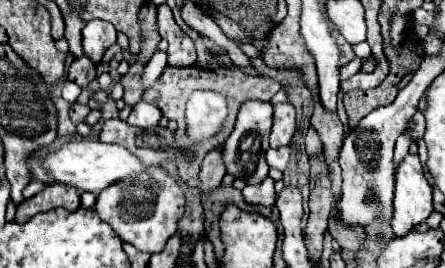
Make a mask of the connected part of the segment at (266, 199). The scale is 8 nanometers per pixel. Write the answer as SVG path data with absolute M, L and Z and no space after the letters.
M269 176L263 182L255 184L255 186L247 184L243 188L243 196L249 204L263 204L263 206L273 206L275 198L277 198L277 194L273 190L273 180Z

